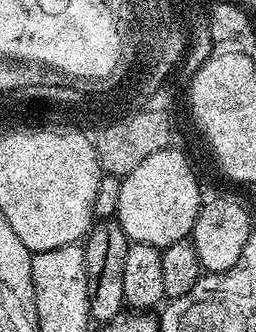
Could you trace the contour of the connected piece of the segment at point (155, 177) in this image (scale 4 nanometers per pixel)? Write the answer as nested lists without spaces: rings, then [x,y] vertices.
[[[171,146],[152,153],[124,176],[116,218],[131,243],[147,243],[161,249],[193,232],[199,206],[198,179],[182,149]]]

